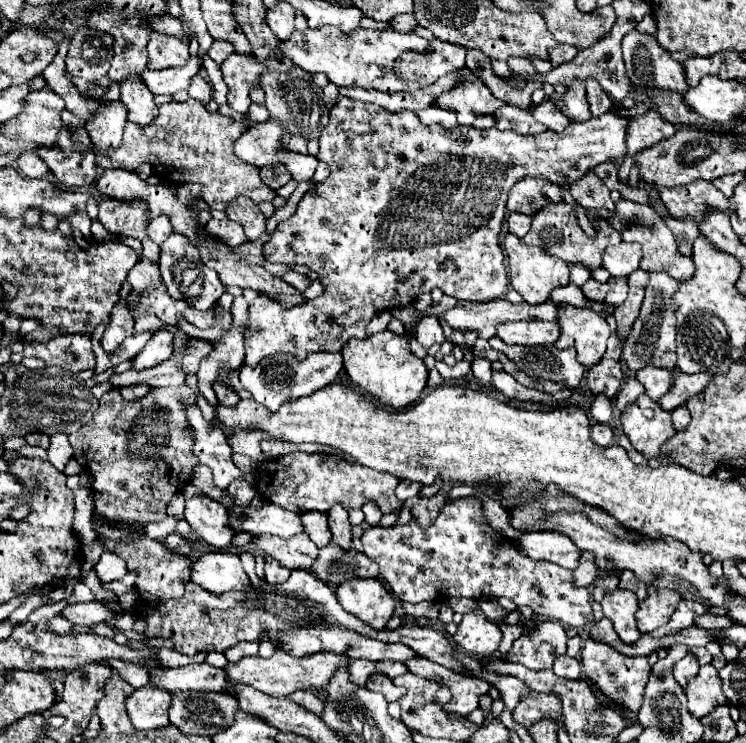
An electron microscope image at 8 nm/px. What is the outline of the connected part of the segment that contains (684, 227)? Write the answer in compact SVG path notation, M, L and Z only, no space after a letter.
M662 216L664 224L672 230L676 244L680 248L680 254L690 256L690 244L700 236L698 224L692 216L682 216L682 218L672 218L672 216Z

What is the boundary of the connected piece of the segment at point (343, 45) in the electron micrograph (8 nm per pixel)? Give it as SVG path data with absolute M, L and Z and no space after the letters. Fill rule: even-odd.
M338 28L296 30L276 48L276 52L290 58L294 66L302 68L308 74L326 74L328 80L336 86L374 88L382 92L416 90L428 86L440 76L454 72L456 68L464 68L466 58L466 48L456 44L442 40L424 40L414 34L400 34L394 30L362 28L356 28L350 34L344 34ZM416 50L428 50L430 54L420 54ZM394 66L398 66L396 72Z

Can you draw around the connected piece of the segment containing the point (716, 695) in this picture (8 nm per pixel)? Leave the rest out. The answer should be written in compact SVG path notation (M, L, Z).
M712 664L702 666L698 674L688 680L688 684L684 686L684 692L688 698L688 712L694 718L702 718L708 712L712 712L712 708L726 704L722 682Z

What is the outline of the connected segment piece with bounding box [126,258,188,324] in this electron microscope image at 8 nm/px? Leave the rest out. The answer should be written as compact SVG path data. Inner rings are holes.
M142 258L136 262L136 266L128 272L128 284L132 286L126 304L132 310L142 310L144 314L160 316L164 324L174 324L178 318L182 318L182 310L188 306L188 302L176 302L168 296L158 262L152 262L148 258Z

